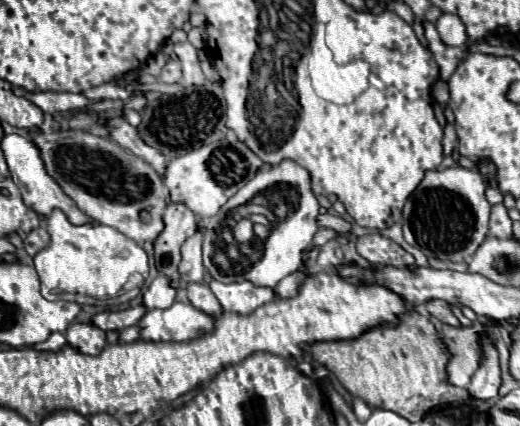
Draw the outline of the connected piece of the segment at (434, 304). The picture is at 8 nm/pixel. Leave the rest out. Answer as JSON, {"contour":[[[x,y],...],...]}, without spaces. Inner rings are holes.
{"contour":[[[431,300],[431,302],[425,304],[425,308],[427,308],[427,312],[431,316],[441,320],[441,324],[449,324],[449,326],[455,326],[455,328],[461,326],[459,320],[455,318],[455,314],[451,312],[451,306],[447,302],[443,302],[443,300]]]}

